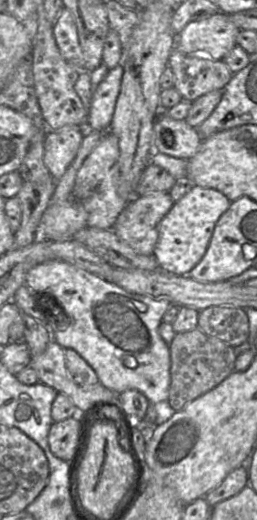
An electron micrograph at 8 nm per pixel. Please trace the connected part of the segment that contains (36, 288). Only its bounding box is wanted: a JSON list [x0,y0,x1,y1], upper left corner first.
[26,260,172,406]

